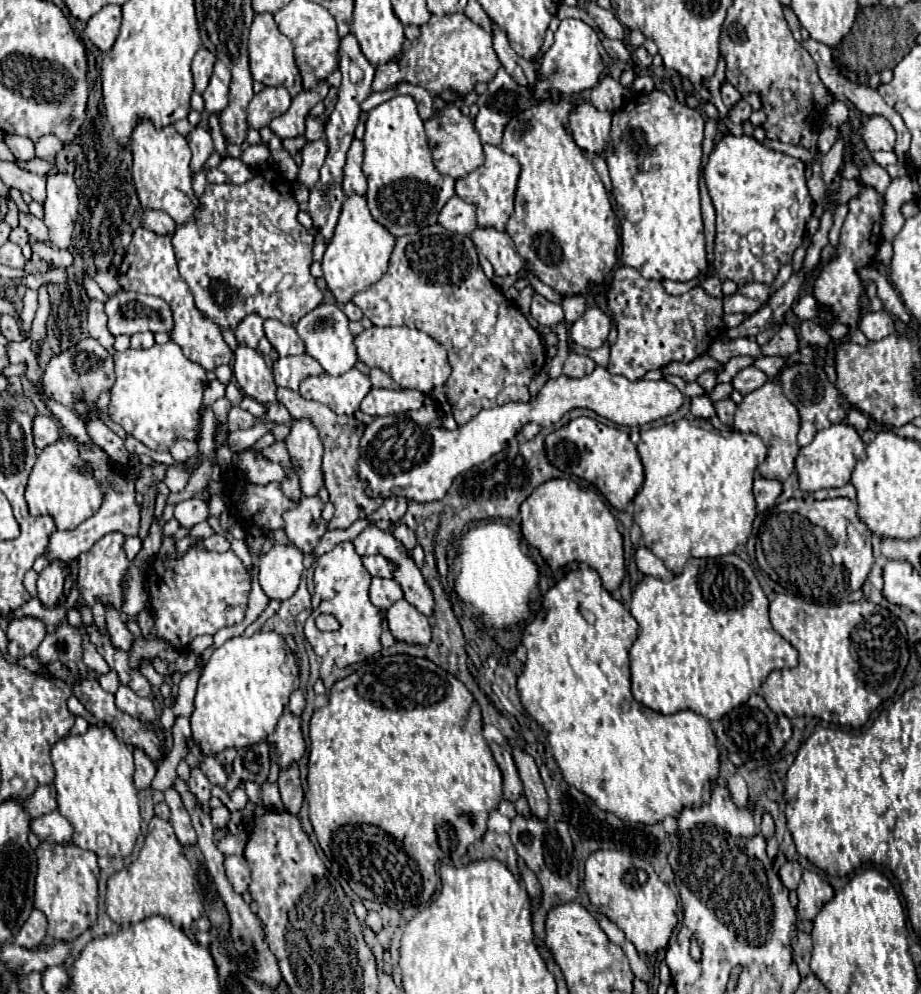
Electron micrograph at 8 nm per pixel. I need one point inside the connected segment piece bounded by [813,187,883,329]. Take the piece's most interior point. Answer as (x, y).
(838, 286)

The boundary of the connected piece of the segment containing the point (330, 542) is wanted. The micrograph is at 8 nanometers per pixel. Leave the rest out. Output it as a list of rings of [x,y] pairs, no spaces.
[[[359,519],[359,521],[355,521],[349,529],[329,529],[329,531],[321,537],[321,543],[319,543],[317,549],[315,549],[315,557],[321,557],[323,553],[331,551],[337,543],[353,541],[367,525],[377,525],[379,529],[389,529],[393,523],[391,523],[391,521],[385,521],[385,519],[377,519],[377,521],[371,521],[371,519]]]

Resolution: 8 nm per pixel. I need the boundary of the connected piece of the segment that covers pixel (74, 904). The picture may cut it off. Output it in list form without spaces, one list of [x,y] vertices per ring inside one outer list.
[[[41,843],[35,853],[39,859],[35,909],[45,913],[49,921],[49,937],[57,941],[75,939],[97,919],[97,855],[91,851],[83,851],[75,845],[57,843]]]

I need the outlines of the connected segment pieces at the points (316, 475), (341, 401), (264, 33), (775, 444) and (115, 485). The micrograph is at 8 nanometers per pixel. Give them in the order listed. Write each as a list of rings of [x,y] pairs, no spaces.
[[[307,419],[295,421],[291,425],[291,433],[285,439],[287,451],[291,455],[291,463],[295,463],[295,471],[301,483],[301,493],[305,497],[315,497],[323,483],[321,457],[323,445],[315,425]]]
[[[357,367],[349,369],[343,375],[317,375],[307,377],[301,383],[301,397],[319,401],[333,409],[339,415],[353,415],[359,409],[359,403],[369,393],[371,381],[367,375],[363,375]]]
[[[259,13],[253,19],[249,33],[249,65],[255,81],[261,81],[271,87],[285,87],[291,93],[291,97],[295,97],[301,91],[301,75],[295,65],[293,43],[277,29],[271,13]]]
[[[767,381],[763,387],[759,387],[759,389],[751,391],[749,395],[745,395],[743,403],[737,407],[733,429],[755,433],[767,445],[767,459],[757,467],[761,477],[785,481],[793,473],[795,457],[799,453],[799,445],[797,445],[799,413],[797,413],[797,407],[783,395],[779,383]]]
[[[111,471],[109,475],[109,491],[103,499],[101,509],[73,531],[53,531],[45,555],[49,559],[59,559],[69,563],[77,559],[81,553],[89,551],[95,541],[99,541],[103,535],[111,531],[119,531],[127,536],[138,536],[139,533],[139,505],[135,503],[135,497],[133,497],[133,481],[123,477],[119,471]]]

